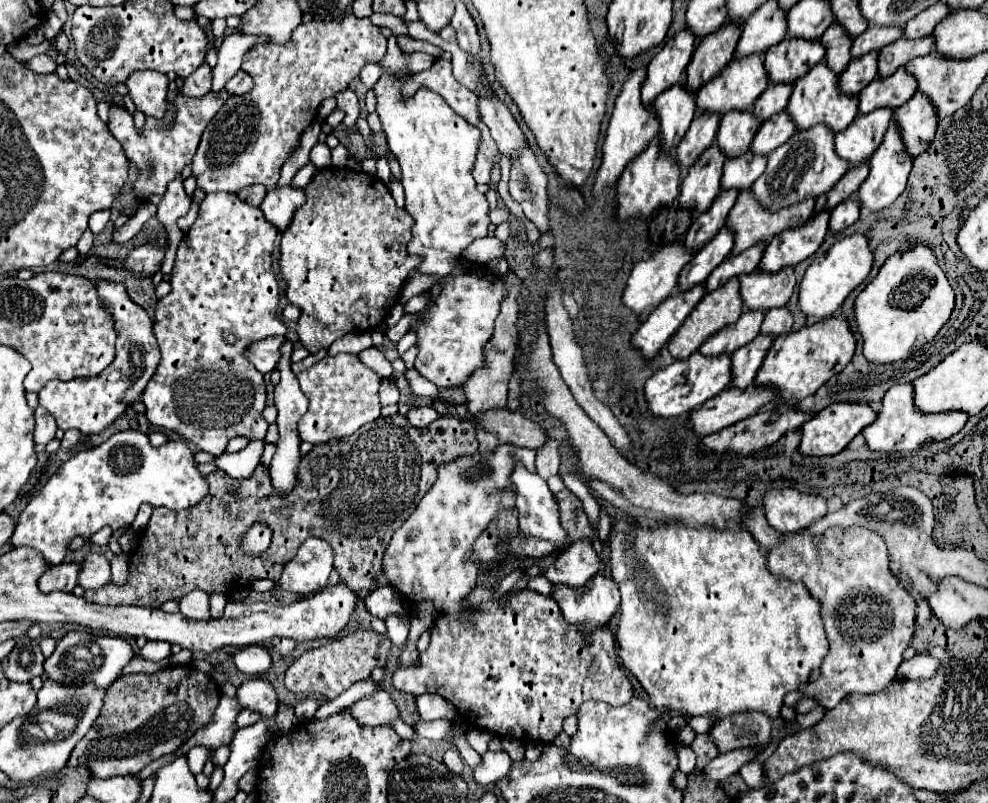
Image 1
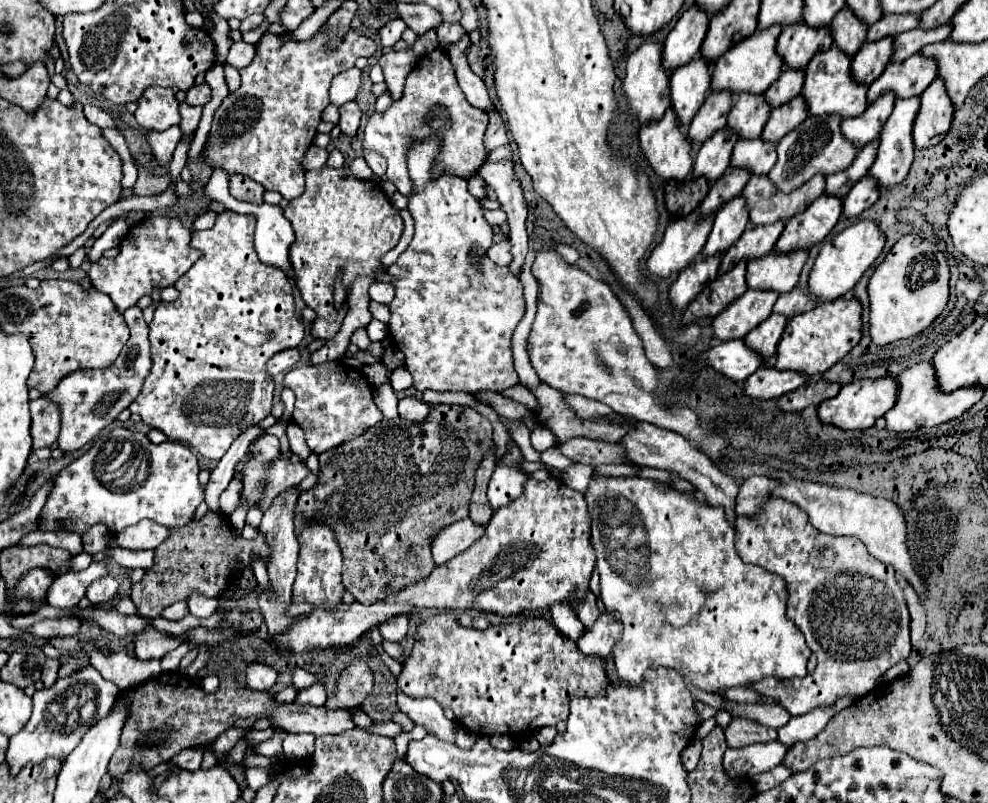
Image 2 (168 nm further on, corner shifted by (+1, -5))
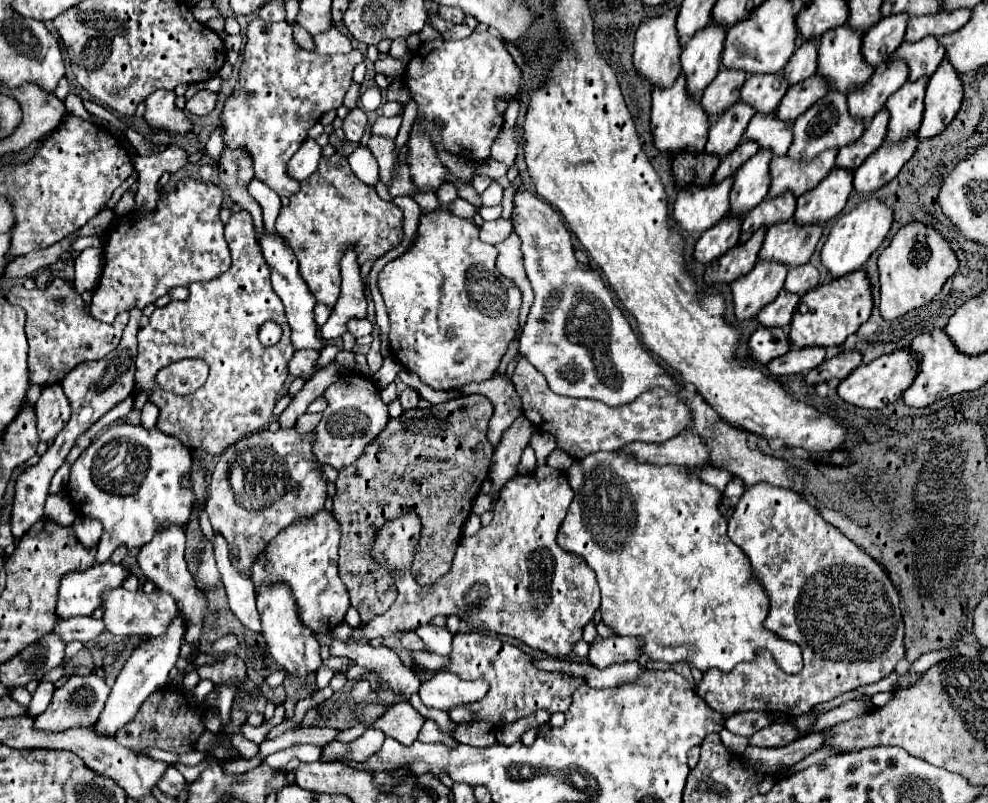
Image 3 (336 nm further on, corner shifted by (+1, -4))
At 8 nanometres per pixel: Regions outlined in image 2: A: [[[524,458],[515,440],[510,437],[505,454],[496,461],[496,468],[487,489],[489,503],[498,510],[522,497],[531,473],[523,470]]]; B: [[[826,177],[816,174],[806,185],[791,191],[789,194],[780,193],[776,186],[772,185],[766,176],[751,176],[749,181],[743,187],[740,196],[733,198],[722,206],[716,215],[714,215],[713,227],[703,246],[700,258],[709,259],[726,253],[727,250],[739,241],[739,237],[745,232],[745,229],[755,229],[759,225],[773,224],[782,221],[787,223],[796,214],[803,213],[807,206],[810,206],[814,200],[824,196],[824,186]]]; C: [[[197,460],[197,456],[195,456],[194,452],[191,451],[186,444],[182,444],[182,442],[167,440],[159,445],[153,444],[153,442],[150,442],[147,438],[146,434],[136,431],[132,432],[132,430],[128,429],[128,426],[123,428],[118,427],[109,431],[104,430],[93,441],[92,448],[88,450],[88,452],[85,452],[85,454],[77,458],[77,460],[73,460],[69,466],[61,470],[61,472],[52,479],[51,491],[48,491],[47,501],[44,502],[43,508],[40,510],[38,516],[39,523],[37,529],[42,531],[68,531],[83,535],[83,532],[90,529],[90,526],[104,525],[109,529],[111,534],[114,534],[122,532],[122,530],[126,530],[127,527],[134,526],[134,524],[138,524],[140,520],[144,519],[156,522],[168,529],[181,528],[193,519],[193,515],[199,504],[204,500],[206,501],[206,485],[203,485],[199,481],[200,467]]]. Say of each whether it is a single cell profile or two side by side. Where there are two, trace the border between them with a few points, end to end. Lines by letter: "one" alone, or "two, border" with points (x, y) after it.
A: one
B: two, border (739, 196), (743, 199), (746, 206), (747, 225), (749, 227)
C: one

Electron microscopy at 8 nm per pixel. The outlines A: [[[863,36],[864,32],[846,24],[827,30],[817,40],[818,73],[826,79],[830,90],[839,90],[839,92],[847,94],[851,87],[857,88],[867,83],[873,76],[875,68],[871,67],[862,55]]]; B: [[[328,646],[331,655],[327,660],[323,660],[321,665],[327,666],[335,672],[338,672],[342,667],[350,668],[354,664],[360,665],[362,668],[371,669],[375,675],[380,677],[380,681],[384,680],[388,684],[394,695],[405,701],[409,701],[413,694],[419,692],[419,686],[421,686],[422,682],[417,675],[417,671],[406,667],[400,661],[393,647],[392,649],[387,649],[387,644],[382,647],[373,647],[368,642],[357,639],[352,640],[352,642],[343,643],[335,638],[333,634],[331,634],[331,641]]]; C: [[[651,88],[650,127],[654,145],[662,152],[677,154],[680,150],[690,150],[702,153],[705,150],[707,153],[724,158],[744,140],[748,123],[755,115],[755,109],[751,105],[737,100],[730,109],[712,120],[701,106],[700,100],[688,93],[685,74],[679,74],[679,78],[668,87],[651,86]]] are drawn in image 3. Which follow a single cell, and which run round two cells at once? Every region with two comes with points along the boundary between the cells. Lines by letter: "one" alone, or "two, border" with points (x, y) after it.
A: one
B: two, border (331, 655), (346, 656), (355, 663)
C: two, border (711, 119), (707, 129), (705, 149)

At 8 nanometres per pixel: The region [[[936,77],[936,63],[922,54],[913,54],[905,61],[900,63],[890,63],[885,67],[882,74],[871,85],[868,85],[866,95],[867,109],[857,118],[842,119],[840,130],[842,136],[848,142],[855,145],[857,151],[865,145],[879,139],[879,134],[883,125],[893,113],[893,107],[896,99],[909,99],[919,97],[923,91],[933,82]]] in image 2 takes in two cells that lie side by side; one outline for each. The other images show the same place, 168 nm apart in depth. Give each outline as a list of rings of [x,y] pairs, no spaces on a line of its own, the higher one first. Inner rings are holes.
[[[913,54],[900,63],[890,63],[871,85],[866,101],[874,105],[882,94],[893,93],[895,99],[919,97],[936,77],[936,63],[922,54]]]
[[[893,93],[882,94],[874,105],[867,106],[861,116],[842,119],[840,130],[843,138],[854,144],[857,151],[878,140],[883,125],[893,113],[895,100]]]

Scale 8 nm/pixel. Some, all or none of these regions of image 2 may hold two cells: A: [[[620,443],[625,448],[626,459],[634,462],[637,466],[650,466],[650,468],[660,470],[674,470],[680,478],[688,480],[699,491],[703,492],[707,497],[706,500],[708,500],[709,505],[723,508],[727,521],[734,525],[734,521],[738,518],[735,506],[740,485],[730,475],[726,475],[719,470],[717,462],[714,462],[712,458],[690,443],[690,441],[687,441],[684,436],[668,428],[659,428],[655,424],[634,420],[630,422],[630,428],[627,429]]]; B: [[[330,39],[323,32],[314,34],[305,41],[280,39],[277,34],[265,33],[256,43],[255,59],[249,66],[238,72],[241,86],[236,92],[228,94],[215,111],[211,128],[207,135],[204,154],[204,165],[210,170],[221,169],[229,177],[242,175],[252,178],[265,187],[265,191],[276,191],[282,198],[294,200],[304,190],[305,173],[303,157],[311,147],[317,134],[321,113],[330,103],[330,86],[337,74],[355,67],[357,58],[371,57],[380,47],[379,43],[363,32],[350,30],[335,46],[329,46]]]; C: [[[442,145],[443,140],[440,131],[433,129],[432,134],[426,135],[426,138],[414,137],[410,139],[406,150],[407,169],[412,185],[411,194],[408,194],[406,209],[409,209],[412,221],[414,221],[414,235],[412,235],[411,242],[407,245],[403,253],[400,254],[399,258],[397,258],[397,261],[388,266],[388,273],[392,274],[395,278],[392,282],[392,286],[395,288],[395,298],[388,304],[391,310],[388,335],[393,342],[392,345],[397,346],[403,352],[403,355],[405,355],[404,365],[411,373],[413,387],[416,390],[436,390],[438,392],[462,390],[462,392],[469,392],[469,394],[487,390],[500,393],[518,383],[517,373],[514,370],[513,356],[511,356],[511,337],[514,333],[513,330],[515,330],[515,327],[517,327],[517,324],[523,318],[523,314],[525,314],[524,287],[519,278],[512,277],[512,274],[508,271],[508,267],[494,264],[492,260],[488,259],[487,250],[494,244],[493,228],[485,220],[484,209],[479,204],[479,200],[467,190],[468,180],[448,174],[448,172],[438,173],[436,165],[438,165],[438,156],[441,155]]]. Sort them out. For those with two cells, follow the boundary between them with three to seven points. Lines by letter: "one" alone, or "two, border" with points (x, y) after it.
A: one
B: one
C: one

